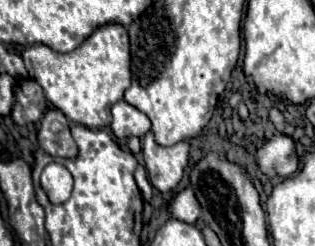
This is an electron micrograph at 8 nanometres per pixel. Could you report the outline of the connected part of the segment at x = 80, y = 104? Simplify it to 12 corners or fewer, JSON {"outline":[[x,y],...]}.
{"outline":[[97,28],[67,54],[26,47],[71,122],[107,126],[131,86],[129,36]]}

